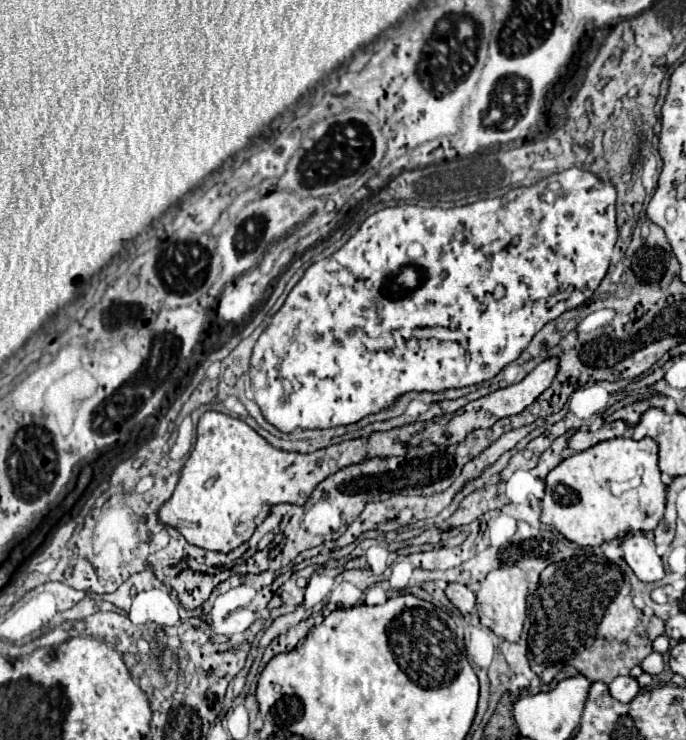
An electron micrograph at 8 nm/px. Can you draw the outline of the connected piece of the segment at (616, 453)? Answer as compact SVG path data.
M614 438L604 440L584 452L564 458L548 476L546 476L546 496L542 498L542 516L540 520L556 528L564 538L578 546L600 546L602 542L624 538L626 532L634 530L654 530L662 520L666 504L666 486L660 480L658 470L658 444L652 438L632 440L632 438Z

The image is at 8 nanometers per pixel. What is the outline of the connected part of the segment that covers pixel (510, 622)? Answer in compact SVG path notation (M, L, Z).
M504 566L498 570L492 570L484 582L480 584L480 590L476 592L478 602L476 610L480 616L480 622L488 626L496 636L518 642L522 634L522 624L526 620L526 596L528 596L528 578L518 566Z

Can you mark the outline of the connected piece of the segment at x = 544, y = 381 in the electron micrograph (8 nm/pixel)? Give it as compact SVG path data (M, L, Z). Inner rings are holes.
M548 358L540 362L522 382L468 402L460 412L452 416L434 418L430 422L416 422L410 426L394 428L390 432L376 432L368 438L346 440L312 454L276 450L246 422L228 414L206 412L198 422L196 446L180 470L180 478L172 496L160 506L158 520L164 526L176 528L194 546L228 554L230 550L250 540L254 530L270 516L272 506L304 506L314 488L330 474L336 474L336 470L360 464L368 458L404 456L410 448L422 444L424 440L434 442L436 446L454 446L464 442L464 438L472 430L490 428L500 418L520 414L550 386L556 370L558 360Z

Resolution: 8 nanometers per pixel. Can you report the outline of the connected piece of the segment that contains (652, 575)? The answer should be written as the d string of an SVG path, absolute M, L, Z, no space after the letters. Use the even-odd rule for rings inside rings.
M634 532L622 542L624 560L632 568L632 572L642 582L658 582L664 576L662 560L654 550L654 542L648 540L642 532Z

